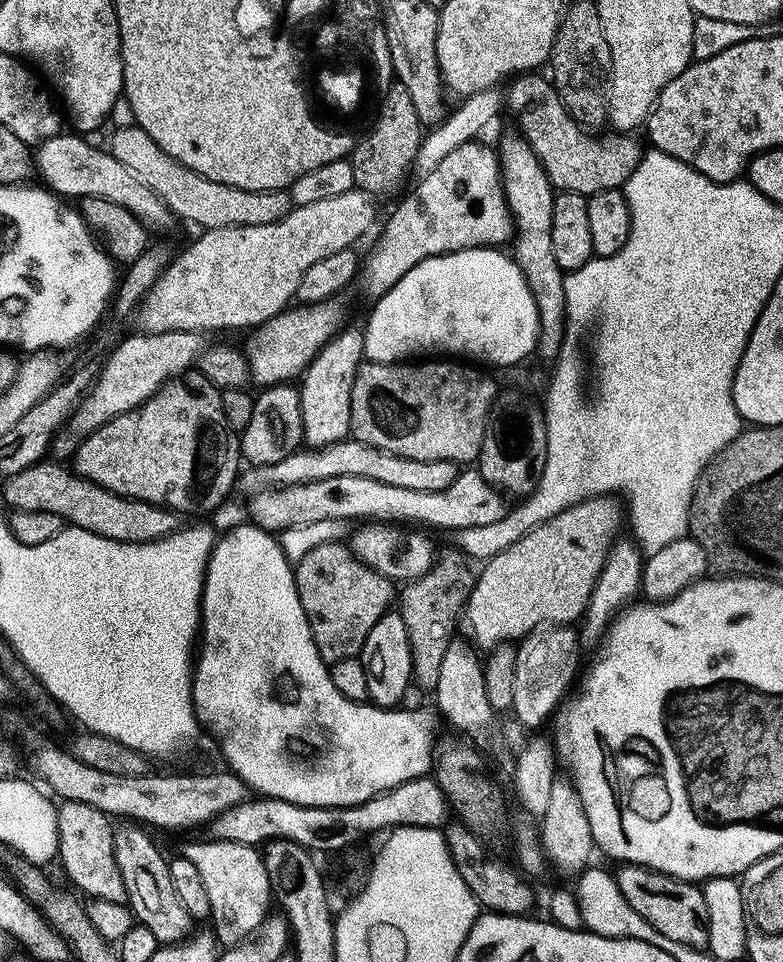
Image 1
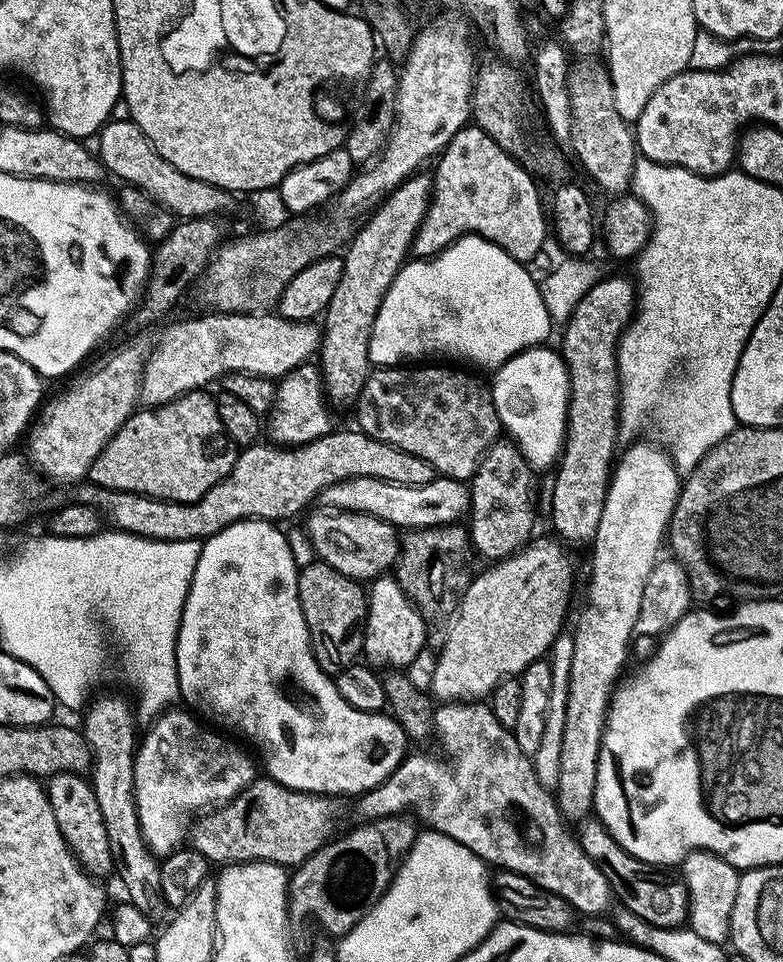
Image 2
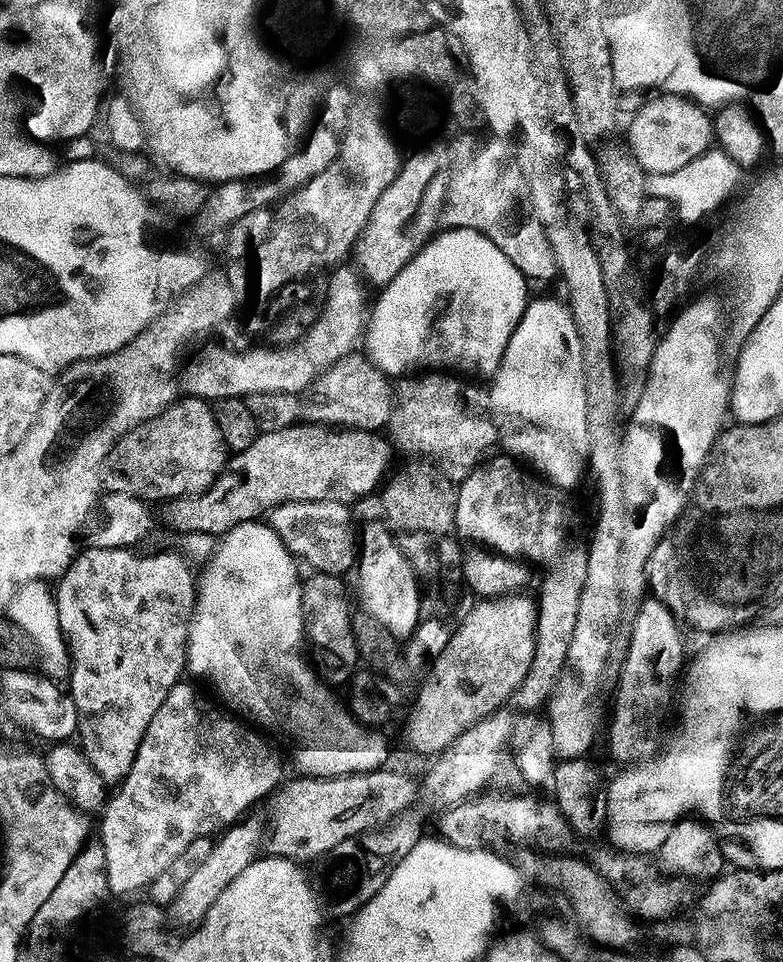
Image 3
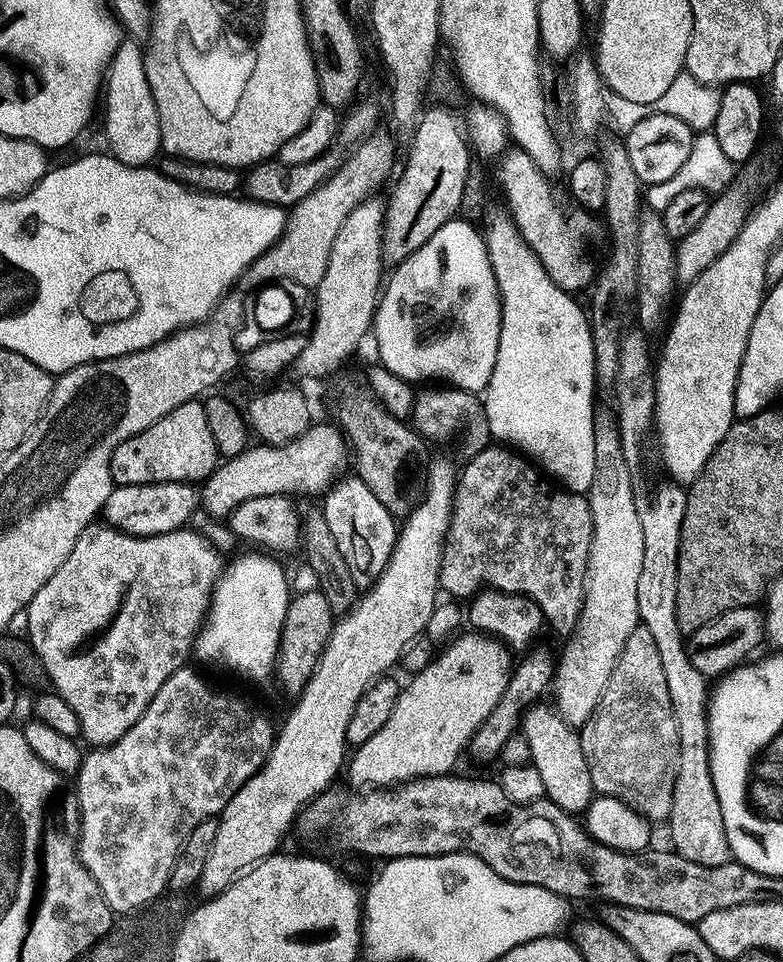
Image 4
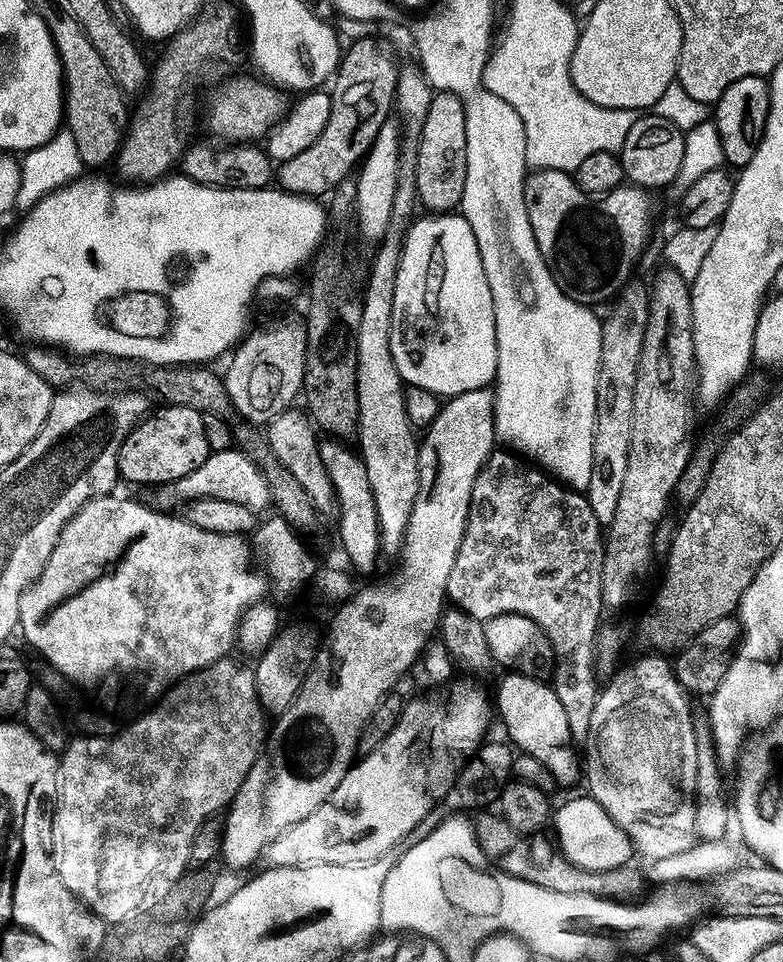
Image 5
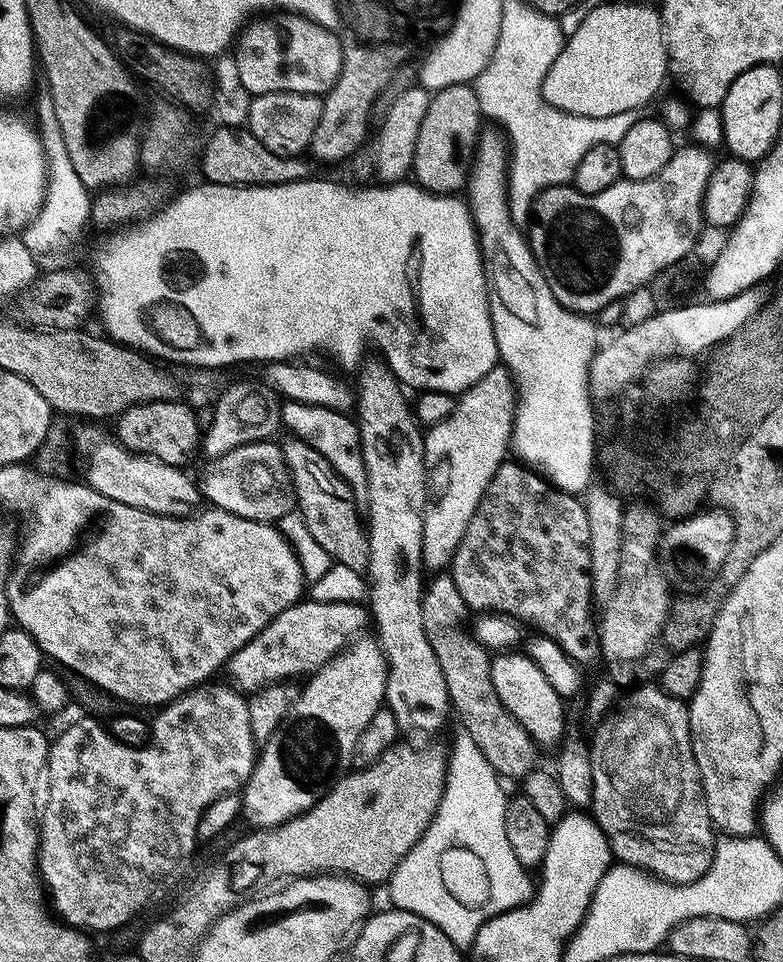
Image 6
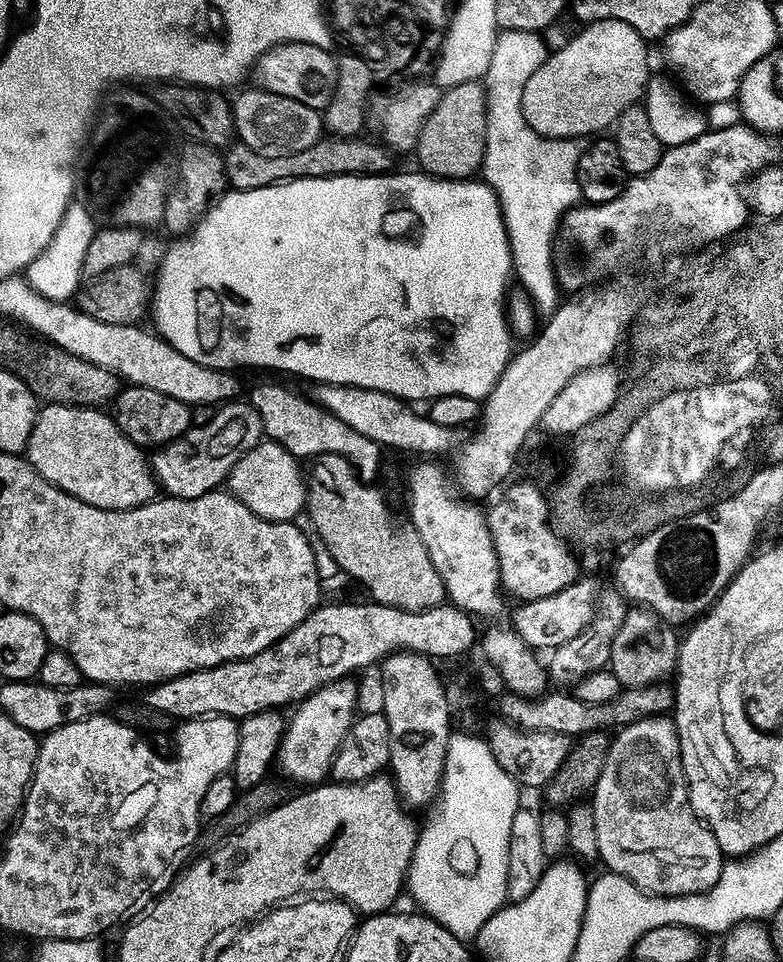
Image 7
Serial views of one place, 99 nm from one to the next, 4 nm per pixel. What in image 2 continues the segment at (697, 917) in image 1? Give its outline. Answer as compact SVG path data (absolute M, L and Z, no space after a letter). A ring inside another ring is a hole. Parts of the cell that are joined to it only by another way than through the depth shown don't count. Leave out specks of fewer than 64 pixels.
M585 818L578 824L578 839L582 850L602 870L606 882L610 886L613 897L623 907L628 908L638 918L650 922L659 928L679 928L688 918L688 887L683 879L671 876L671 871L655 864L647 864L645 860L634 858L606 830L606 826L598 819Z

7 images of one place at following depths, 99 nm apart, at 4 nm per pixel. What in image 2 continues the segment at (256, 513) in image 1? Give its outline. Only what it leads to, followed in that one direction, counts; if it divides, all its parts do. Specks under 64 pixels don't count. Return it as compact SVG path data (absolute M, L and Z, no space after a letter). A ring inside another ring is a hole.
M444 474L418 486L386 482L378 478L350 478L322 490L318 500L325 509L338 512L365 512L385 520L397 530L455 524L469 515L470 488L460 478Z

